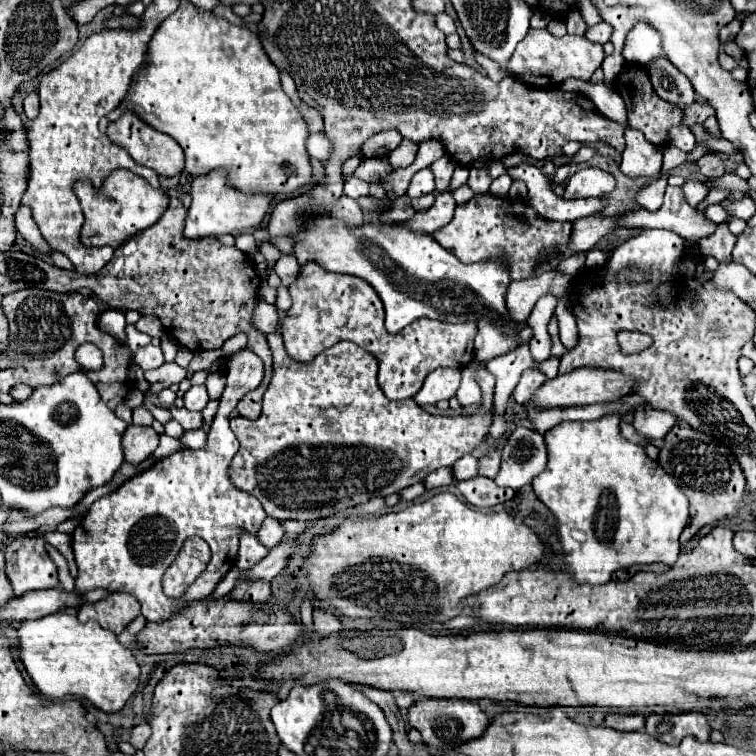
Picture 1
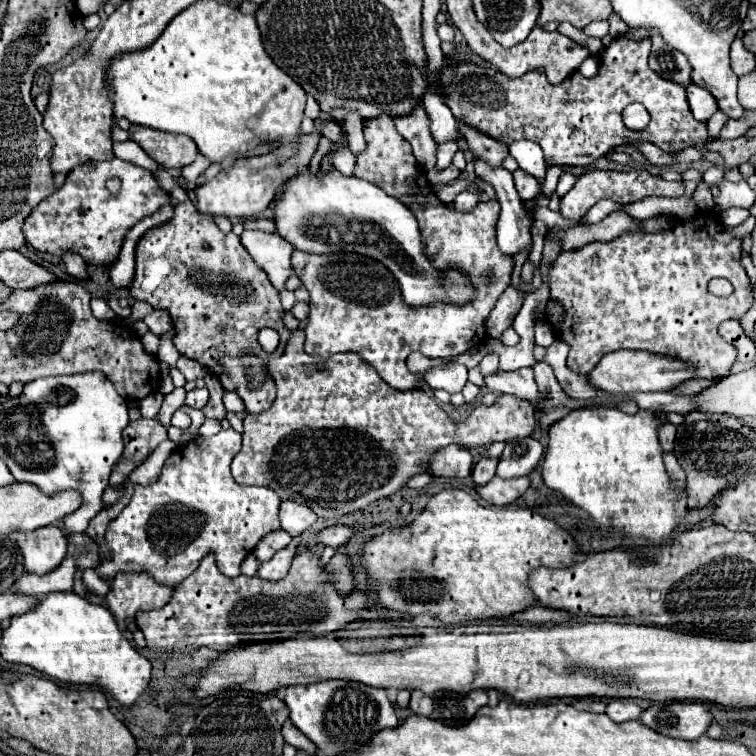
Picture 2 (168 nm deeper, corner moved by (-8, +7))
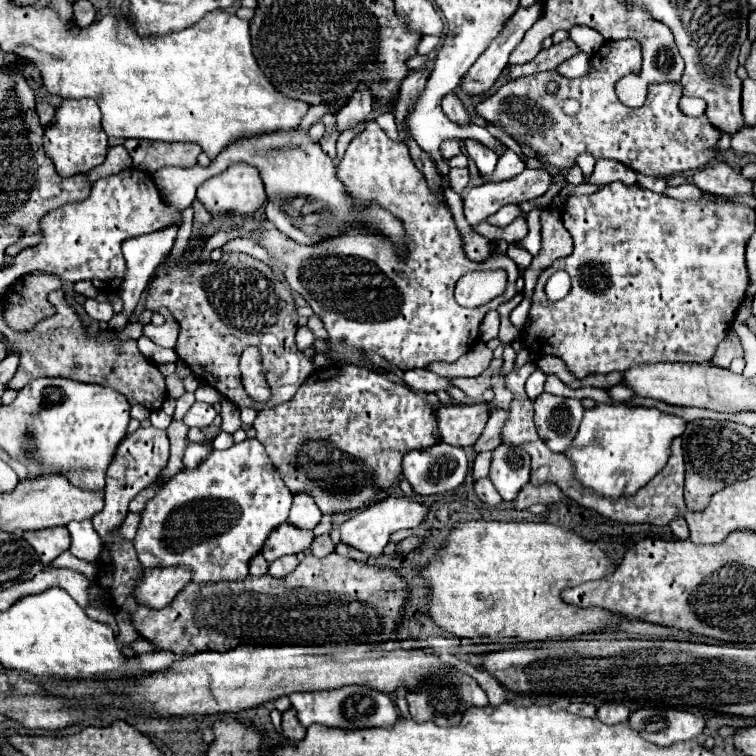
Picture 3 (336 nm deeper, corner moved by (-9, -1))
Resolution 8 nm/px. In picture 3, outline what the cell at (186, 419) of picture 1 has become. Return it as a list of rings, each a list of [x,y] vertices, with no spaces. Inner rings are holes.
[[[226,398],[220,400],[222,404],[222,410],[220,410],[220,416],[222,416],[222,430],[228,432],[228,434],[234,434],[238,428],[242,428],[242,422],[240,422],[240,410]]]

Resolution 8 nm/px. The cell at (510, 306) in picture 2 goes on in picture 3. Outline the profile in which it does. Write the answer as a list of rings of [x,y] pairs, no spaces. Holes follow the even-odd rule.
[[[496,310],[488,312],[488,316],[484,316],[484,320],[480,324],[480,338],[484,342],[496,338],[498,336],[498,326],[500,326],[500,314]]]

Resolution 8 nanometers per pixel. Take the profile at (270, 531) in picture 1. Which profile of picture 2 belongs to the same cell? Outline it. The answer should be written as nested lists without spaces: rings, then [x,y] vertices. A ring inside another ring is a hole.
[[[283,500],[279,510],[279,520],[283,530],[287,530],[291,536],[299,536],[317,520],[317,516],[315,512],[311,512],[311,508],[295,504],[295,500]]]

